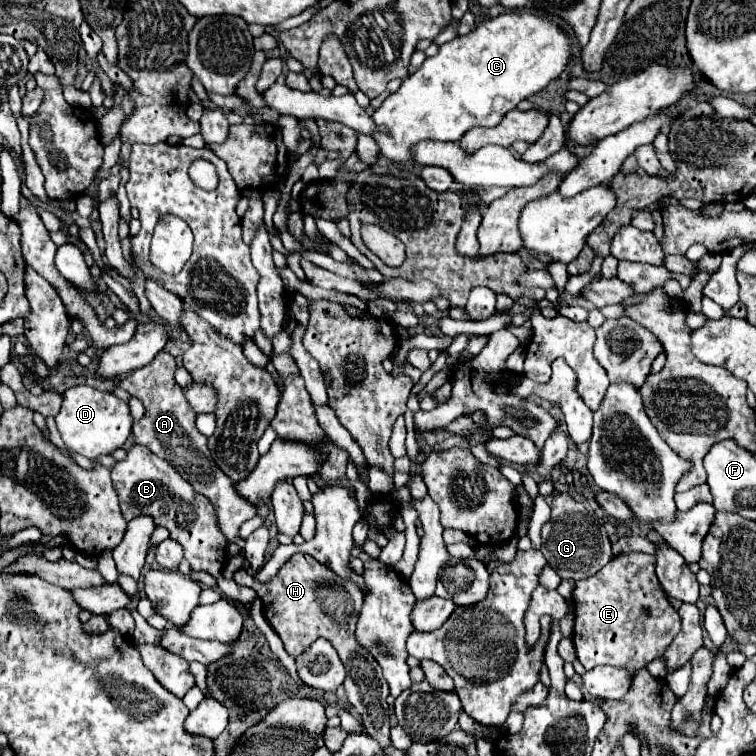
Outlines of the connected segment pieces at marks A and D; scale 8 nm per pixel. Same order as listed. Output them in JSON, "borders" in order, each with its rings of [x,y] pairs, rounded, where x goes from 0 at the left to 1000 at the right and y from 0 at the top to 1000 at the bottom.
{"borders":[[[[214,463],[196,484],[177,489],[159,503],[159,513],[164,513],[175,524],[183,524],[190,534],[190,550],[177,561],[180,587],[198,593],[206,603],[225,611],[225,616],[230,616],[230,622],[235,622],[235,627],[241,627],[241,632],[246,632],[257,643],[257,648],[270,653],[286,672],[294,706],[302,717],[310,717],[315,714],[317,693],[339,683],[339,669],[310,648],[304,632],[280,608],[280,601],[272,590],[272,577],[262,571],[257,561],[259,550],[251,545],[241,513],[230,503],[230,489],[230,474]]],[[[98,511],[87,516],[82,542],[74,550],[74,563],[85,587],[119,608],[127,608],[135,598],[148,601],[153,593],[161,593],[175,571],[175,558],[172,540],[164,529],[153,526],[148,519],[135,519],[122,511]]]]}

